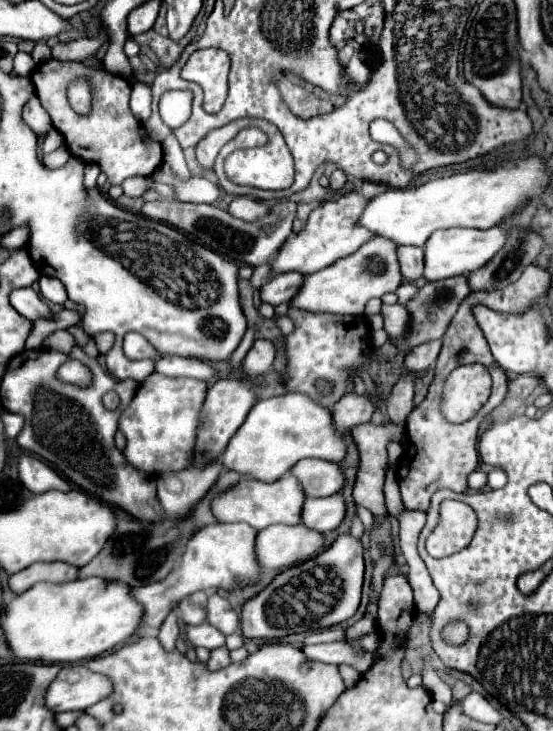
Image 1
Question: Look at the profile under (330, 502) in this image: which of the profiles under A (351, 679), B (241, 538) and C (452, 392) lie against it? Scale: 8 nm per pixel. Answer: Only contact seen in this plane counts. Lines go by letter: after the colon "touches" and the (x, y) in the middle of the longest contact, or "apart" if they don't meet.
A: apart
B: apart
C: apart

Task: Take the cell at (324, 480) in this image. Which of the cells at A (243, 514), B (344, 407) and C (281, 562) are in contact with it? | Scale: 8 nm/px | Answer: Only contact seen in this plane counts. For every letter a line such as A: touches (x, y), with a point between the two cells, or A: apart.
A: touches (298, 483)
B: apart
C: apart

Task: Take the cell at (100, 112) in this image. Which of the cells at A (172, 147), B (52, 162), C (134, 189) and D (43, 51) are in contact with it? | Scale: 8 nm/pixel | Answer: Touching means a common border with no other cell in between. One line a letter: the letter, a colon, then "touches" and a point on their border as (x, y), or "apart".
A: touches (162, 151)
B: touches (67, 149)
C: touches (134, 176)
D: touches (44, 60)

